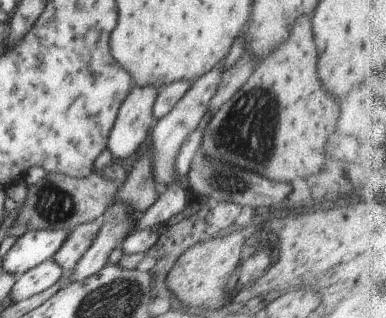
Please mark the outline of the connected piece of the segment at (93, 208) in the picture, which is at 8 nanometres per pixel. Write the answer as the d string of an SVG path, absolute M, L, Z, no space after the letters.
M112 163L104 169L94 170L88 176L77 179L65 174L47 173L46 177L36 184L27 186L27 196L21 205L18 221L24 221L26 230L37 231L40 229L66 229L74 230L78 225L93 221L98 217L102 217L107 211L109 204L115 200L116 193L121 189L127 181L126 170L122 168L122 164Z

